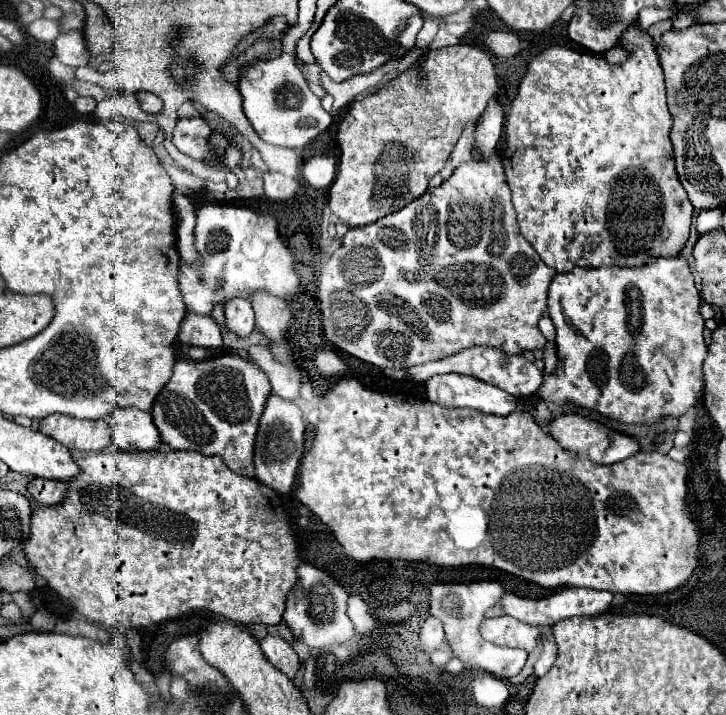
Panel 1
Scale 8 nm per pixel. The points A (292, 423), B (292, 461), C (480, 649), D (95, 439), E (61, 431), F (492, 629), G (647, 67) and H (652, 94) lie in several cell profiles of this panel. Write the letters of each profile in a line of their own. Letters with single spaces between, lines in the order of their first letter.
A B
C
D E
F
G H

